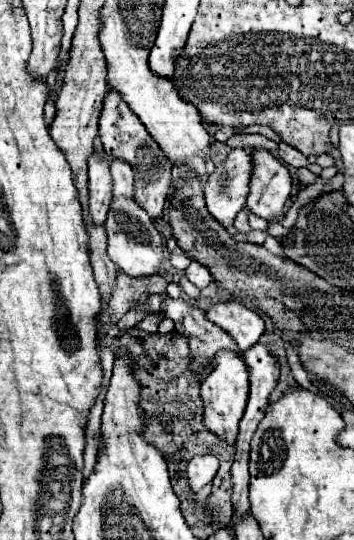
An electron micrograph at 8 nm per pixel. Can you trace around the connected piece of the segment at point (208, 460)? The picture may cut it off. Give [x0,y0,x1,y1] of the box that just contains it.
[187,455,219,491]

